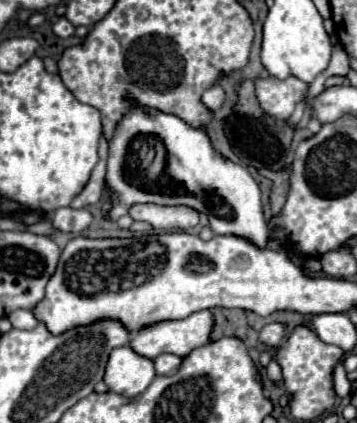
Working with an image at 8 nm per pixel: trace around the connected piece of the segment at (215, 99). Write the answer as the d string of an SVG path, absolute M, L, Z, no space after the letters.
M213 85L211 89L207 89L207 91L201 95L201 101L203 101L203 105L205 105L207 109L217 111L217 109L223 105L223 101L225 101L225 91L223 91L219 85Z

